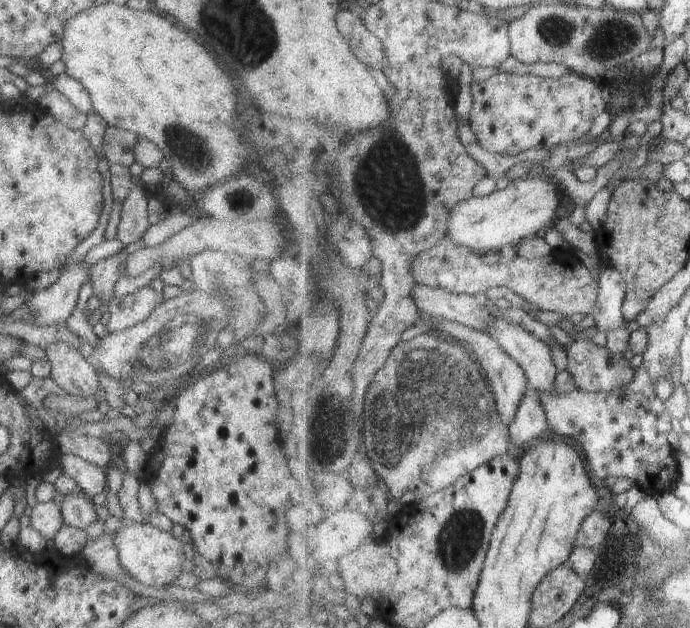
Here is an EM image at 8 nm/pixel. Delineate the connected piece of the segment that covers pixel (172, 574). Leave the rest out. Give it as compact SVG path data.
M149 522L127 523L114 533L114 546L118 552L121 567L134 580L149 588L162 589L182 573L185 539L176 538L171 532L166 532Z

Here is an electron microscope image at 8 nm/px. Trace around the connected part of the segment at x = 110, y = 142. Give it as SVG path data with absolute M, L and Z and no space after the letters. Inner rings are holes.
M106 126L102 154L111 164L129 167L134 162L134 142L138 137L132 132L116 126Z

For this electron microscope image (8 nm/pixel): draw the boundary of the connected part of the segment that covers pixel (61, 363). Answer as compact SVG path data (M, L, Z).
M70 344L48 346L46 359L51 366L51 379L68 396L96 398L101 396L101 386L94 363L72 348Z

